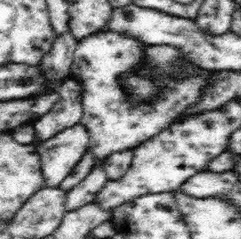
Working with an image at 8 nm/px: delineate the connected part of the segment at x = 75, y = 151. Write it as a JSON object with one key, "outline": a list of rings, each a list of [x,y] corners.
{"outline":[[[77,122],[54,137],[35,141],[36,151],[41,158],[44,187],[55,188],[78,166],[88,152],[88,130]]]}

